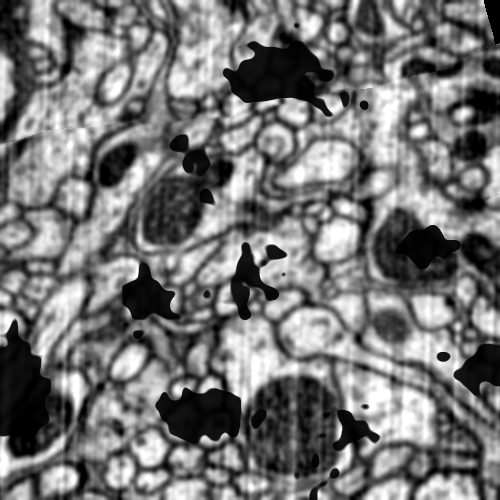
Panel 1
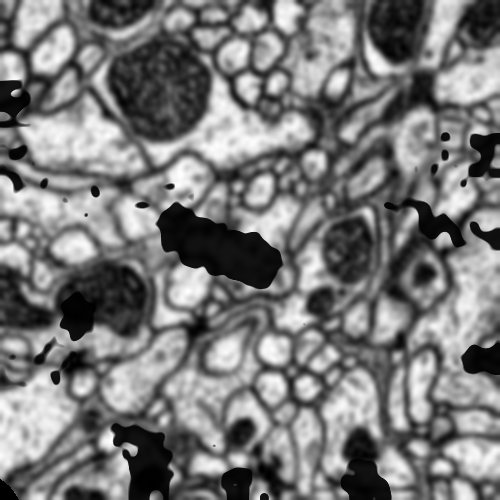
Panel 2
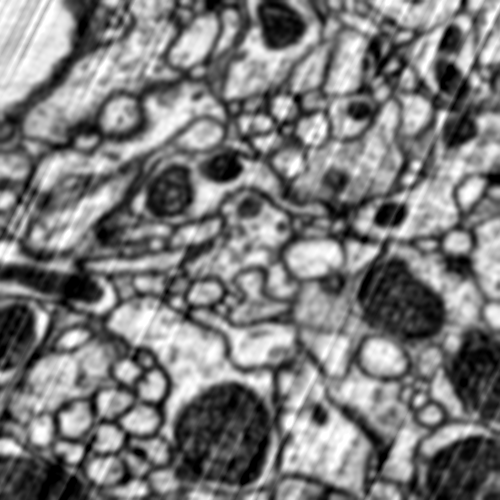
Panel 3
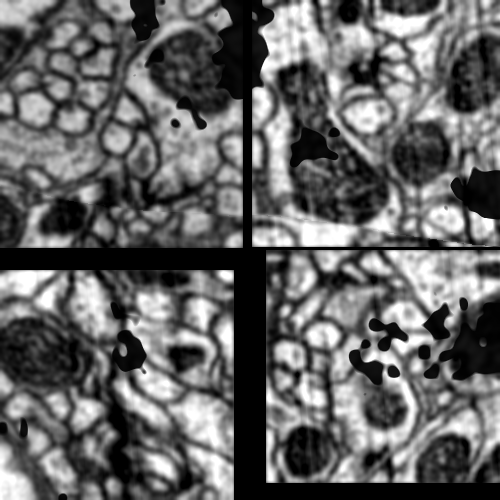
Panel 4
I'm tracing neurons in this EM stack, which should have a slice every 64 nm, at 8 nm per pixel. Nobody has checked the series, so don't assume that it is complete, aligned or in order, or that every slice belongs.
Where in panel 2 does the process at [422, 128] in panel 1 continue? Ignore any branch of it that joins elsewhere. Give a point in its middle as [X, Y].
[159, 404]

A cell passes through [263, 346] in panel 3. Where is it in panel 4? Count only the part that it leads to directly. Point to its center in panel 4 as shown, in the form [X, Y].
[237, 147]

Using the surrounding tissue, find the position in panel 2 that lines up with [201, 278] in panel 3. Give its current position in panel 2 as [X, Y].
[273, 198]

